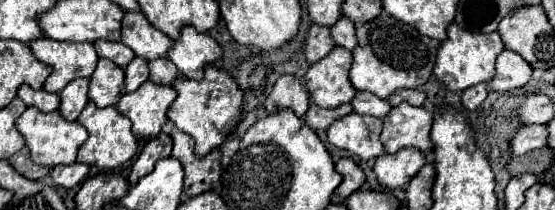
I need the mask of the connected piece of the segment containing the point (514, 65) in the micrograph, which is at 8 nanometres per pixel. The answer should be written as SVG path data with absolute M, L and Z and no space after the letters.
M504 50L502 56L498 56L496 60L496 76L492 78L490 86L496 92L508 92L528 84L530 76L532 76L530 64L526 64L526 60L522 60L522 56L518 56L516 52Z

